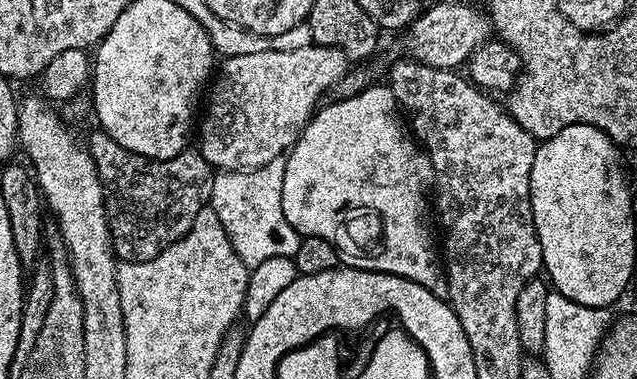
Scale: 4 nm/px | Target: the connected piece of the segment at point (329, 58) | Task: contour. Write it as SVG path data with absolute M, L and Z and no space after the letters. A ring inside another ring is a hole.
M297 45L289 51L246 53L246 57L230 57L221 62L221 67L219 64L216 84L214 79L212 92L210 87L206 95L208 112L205 113L204 120L201 123L199 120L198 123L198 150L212 168L220 171L252 171L255 167L281 158L293 147L317 110L321 102L320 94L323 91L331 92L350 70L349 54L343 47L307 46Z

